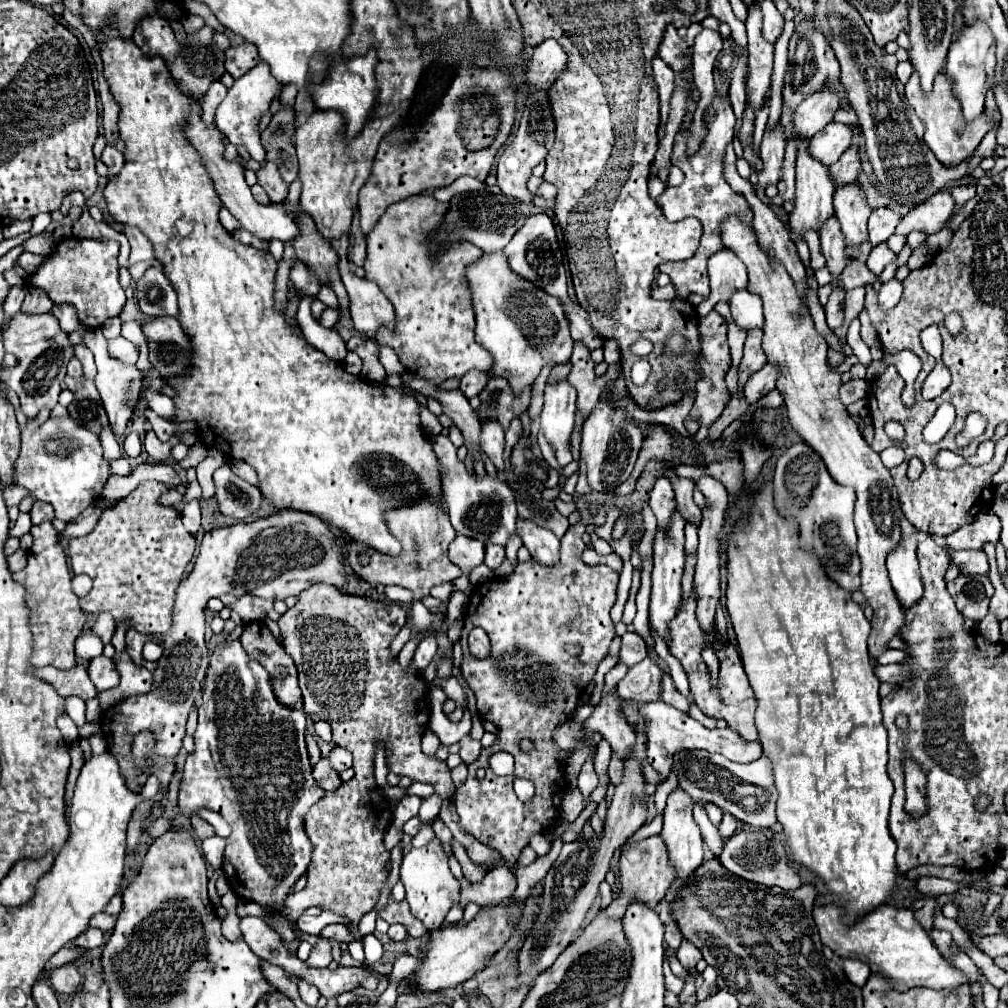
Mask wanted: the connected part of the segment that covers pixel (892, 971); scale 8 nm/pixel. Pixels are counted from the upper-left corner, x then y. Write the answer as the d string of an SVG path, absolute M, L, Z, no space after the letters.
M815 907L813 917L821 935L823 945L831 947L831 951L839 957L851 957L865 961L875 975L887 979L895 991L907 991L911 987L931 987L931 989L947 989L955 991L963 985L973 985L967 973L951 965L937 949L937 945L929 939L929 935L917 925L911 909L897 907L879 907L867 913L855 927L843 927L839 907Z

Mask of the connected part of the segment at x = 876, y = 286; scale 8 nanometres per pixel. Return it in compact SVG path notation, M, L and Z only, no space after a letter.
M883 242L879 245L876 245L872 248L868 259L866 261L866 265L877 275L877 281L872 284L873 289L875 291L879 291L882 284L880 282L880 275L886 265L888 265L894 258L896 254L889 249L886 242Z

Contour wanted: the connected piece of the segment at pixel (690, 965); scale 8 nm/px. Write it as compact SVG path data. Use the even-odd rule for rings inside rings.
M683 941L683 943L681 943L681 947L677 949L677 959L681 961L681 965L683 965L685 969L693 971L693 969L695 969L695 965L697 965L697 961L701 959L701 951L699 951L693 943Z

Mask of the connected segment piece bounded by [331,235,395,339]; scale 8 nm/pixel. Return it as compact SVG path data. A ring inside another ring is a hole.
M347 235L331 241L339 255L339 273L351 301L351 319L355 329L373 339L381 329L395 329L395 311L375 283L357 277L347 265Z

